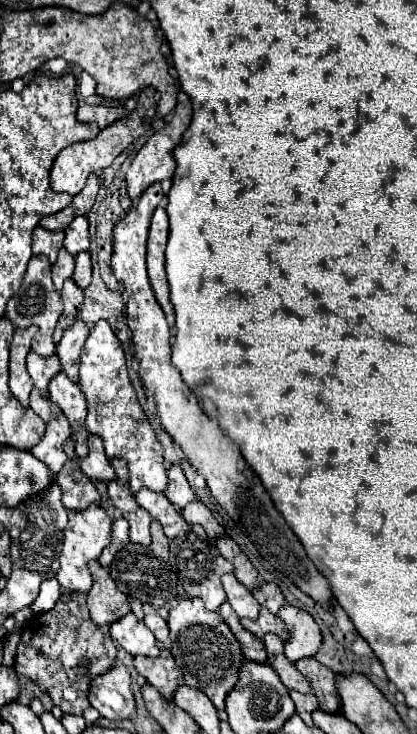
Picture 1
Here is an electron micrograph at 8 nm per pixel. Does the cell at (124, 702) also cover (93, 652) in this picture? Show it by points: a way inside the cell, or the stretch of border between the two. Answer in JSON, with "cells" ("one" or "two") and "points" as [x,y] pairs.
{"cells":"two","points":[[90,706],[88,699],[90,681],[111,669],[116,660]]}

